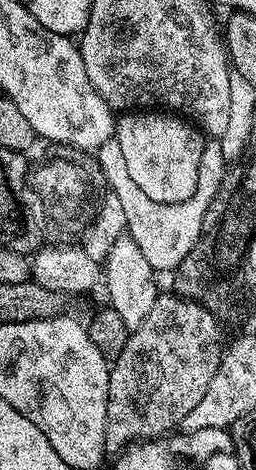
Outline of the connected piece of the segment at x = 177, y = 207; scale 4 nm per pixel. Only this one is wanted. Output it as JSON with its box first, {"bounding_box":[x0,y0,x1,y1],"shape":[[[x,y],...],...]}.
{"bounding_box":[118,141,226,272],"shape":[[[208,141],[205,142],[198,166],[197,188],[188,200],[174,204],[156,203],[150,197],[140,199],[136,191],[128,195],[128,183],[120,183],[118,198],[122,201],[123,212],[126,213],[127,238],[132,239],[134,245],[138,245],[138,249],[142,249],[142,257],[150,261],[153,271],[171,272],[186,257],[186,253],[194,249],[194,241],[198,241],[202,233],[202,217],[206,217],[206,209],[214,193],[218,193],[218,185],[222,185],[225,170],[226,162],[219,142]]]}

